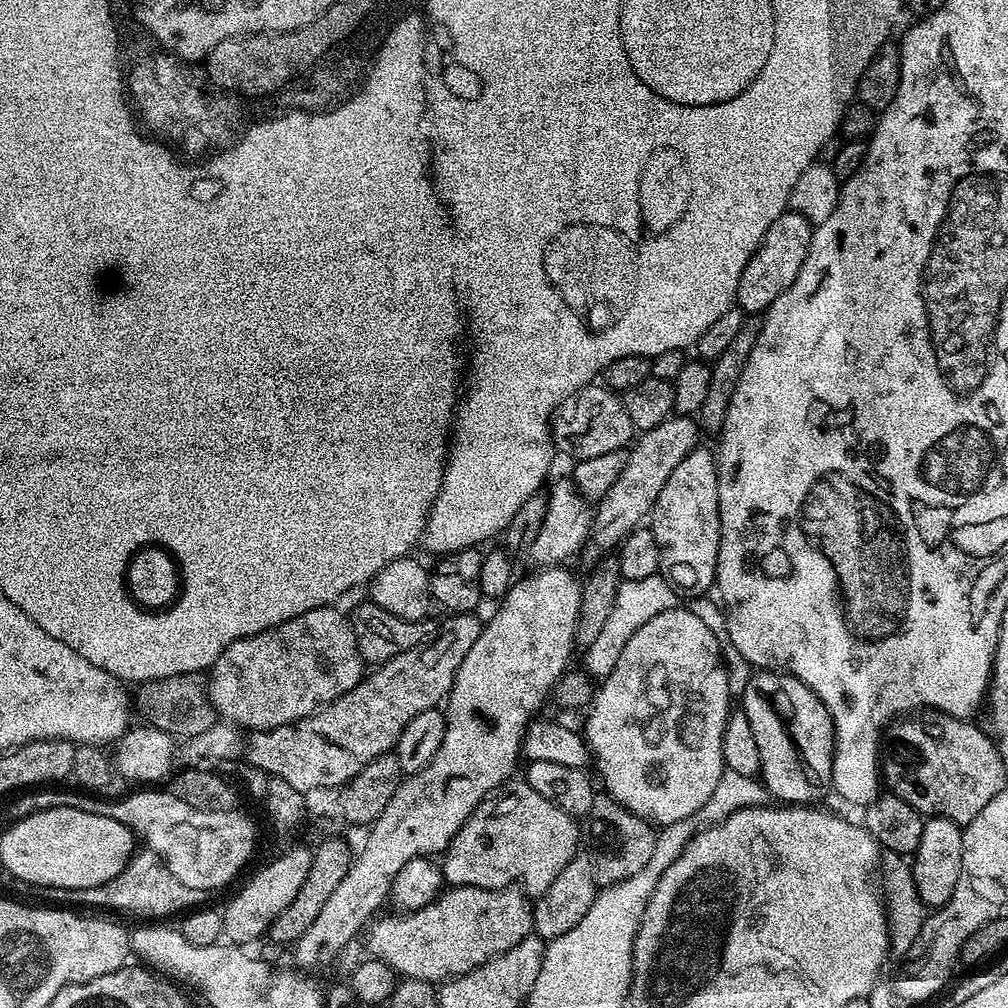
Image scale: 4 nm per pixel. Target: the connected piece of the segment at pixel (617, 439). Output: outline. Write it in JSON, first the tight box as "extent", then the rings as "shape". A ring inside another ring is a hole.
{"extent":[552,382,634,461],"shape":[[[593,382],[588,385],[588,387],[578,390],[570,398],[566,398],[562,401],[556,408],[556,413],[552,415],[552,442],[557,453],[565,452],[566,455],[572,456],[573,461],[585,460],[586,458],[598,458],[598,454],[610,454],[611,452],[619,452],[621,450],[627,449],[629,445],[633,443],[634,440],[634,429],[632,423],[630,422],[630,414],[626,414],[626,406],[624,405],[623,399],[612,388],[608,386],[602,386],[599,388],[599,383]]]}

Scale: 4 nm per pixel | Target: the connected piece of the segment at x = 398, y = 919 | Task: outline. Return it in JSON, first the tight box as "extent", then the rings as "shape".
{"extent":[367,885,533,984],"shape":[[[455,885],[443,891],[424,907],[414,912],[394,912],[392,916],[375,919],[367,929],[369,955],[386,962],[397,975],[418,978],[436,984],[455,976],[464,976],[477,966],[506,950],[513,949],[533,933],[531,899],[515,887],[489,889]]]}

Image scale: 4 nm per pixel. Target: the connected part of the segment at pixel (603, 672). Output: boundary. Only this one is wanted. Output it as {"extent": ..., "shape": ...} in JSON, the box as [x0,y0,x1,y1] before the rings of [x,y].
{"extent":[583,573,680,678],"shape":[[[660,573],[647,578],[621,581],[618,592],[615,594],[614,604],[611,606],[610,615],[606,618],[601,633],[594,638],[594,642],[583,653],[585,671],[594,678],[608,676],[614,670],[614,666],[618,664],[619,655],[622,654],[622,649],[629,641],[630,635],[634,634],[634,630],[640,629],[656,614],[677,607],[680,602],[677,597],[679,595],[675,589]]]}

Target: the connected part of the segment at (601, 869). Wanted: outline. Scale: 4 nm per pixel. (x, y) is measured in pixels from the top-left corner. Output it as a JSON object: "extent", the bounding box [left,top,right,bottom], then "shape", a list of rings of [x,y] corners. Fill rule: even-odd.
{"extent":[582,795,657,886],"shape":[[[593,795],[586,823],[582,828],[582,840],[586,845],[587,855],[591,856],[596,868],[597,885],[607,886],[628,880],[638,874],[638,870],[642,870],[646,862],[650,862],[656,849],[657,829],[649,821],[626,810],[611,796]]]}

